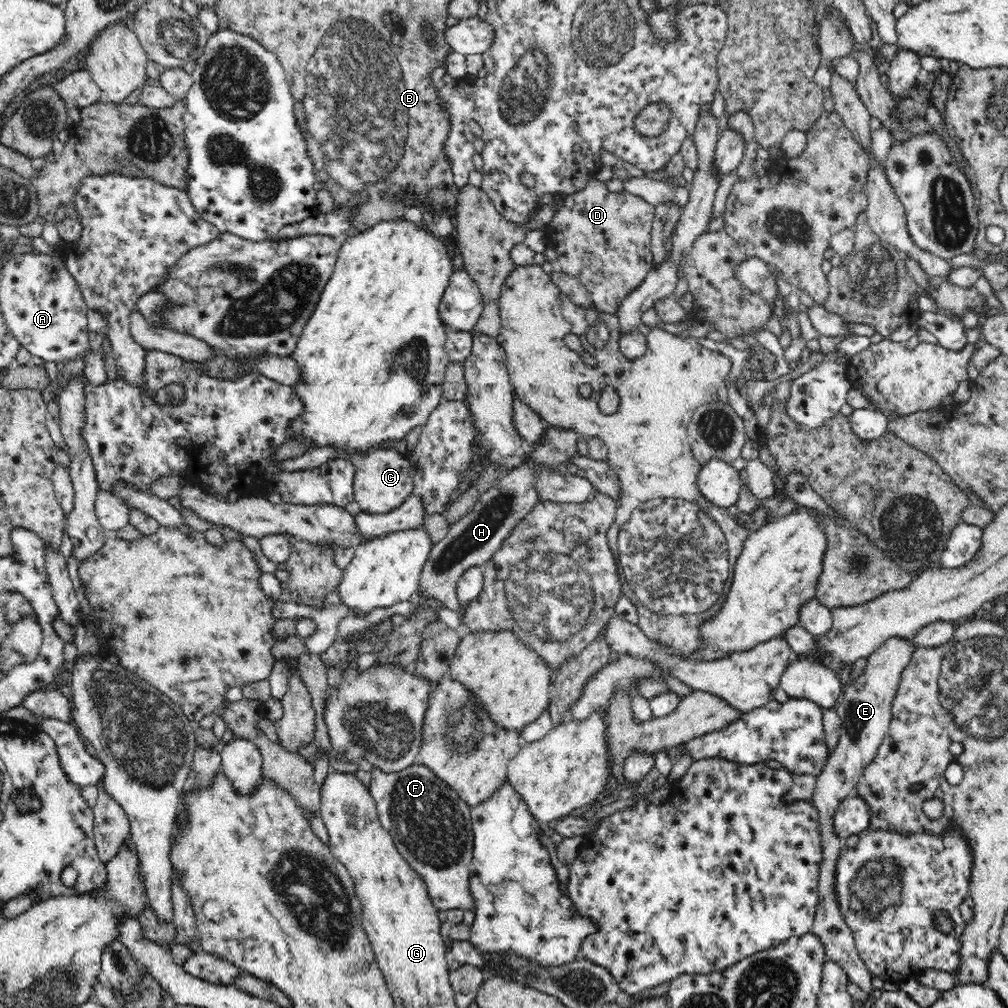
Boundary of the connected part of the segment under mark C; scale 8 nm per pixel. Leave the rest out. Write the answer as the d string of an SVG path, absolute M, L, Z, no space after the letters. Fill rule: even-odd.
M374 448L368 451L362 460L355 462L355 496L353 500L361 504L364 512L392 512L413 495L413 476L410 463L408 456L394 450Z

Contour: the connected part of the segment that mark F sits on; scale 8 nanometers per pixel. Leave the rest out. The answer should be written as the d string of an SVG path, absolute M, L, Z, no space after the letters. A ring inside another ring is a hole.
M420 762L404 770L385 773L378 767L371 772L370 794L375 800L382 826L391 834L396 848L410 866L424 879L434 907L439 911L457 910L476 912L476 901L470 893L470 863L473 854L471 808L440 780L434 772Z

